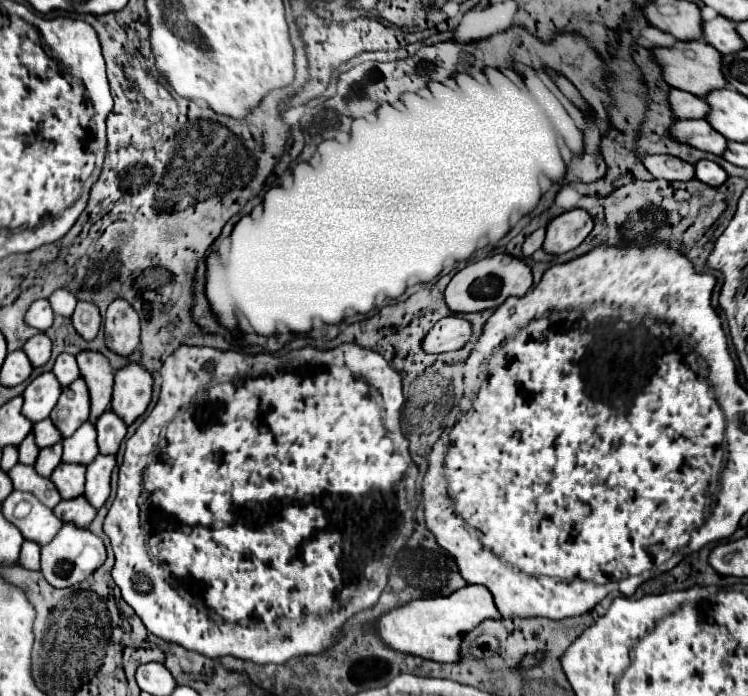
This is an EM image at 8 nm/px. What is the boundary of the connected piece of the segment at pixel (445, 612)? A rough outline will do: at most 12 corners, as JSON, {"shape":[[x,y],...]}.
{"shape":[[488,587],[418,599],[376,625],[392,649],[458,663],[502,615]]}

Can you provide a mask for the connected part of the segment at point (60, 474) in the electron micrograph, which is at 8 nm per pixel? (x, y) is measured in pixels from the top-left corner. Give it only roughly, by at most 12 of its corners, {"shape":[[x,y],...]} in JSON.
{"shape":[[60,463],[50,475],[62,499],[84,493],[86,467]]}

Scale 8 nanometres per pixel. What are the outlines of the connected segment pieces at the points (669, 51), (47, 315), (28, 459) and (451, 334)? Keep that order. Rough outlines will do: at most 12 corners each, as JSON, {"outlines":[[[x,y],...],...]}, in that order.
{"outlines":[[[706,41],[654,49],[664,79],[682,91],[722,89],[722,53]],[[48,299],[34,301],[26,323],[46,331],[54,323]],[[28,433],[18,449],[20,463],[34,465],[40,447]],[[460,317],[440,319],[424,339],[428,353],[462,349],[472,325]]]}

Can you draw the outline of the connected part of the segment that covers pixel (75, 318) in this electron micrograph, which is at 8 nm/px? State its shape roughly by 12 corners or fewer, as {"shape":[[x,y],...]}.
{"shape":[[78,301],[72,325],[84,339],[94,339],[102,325],[98,307]]}

